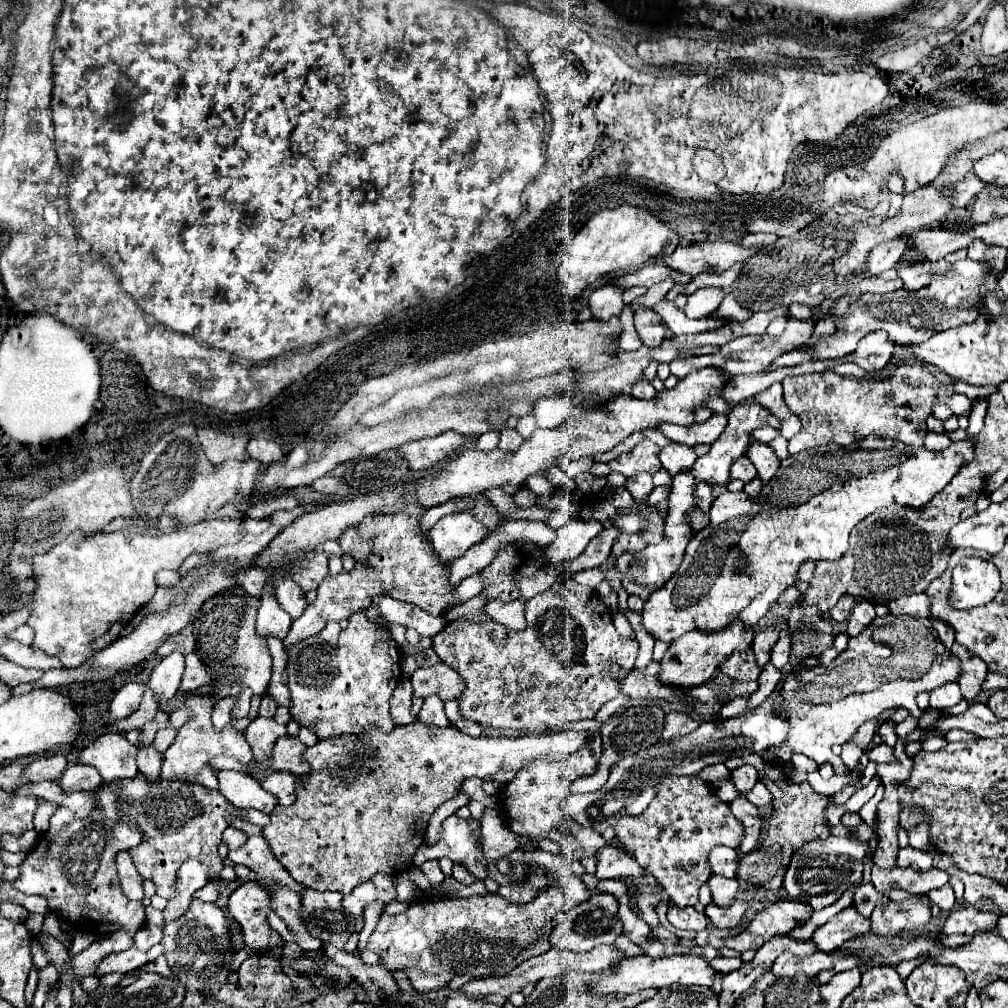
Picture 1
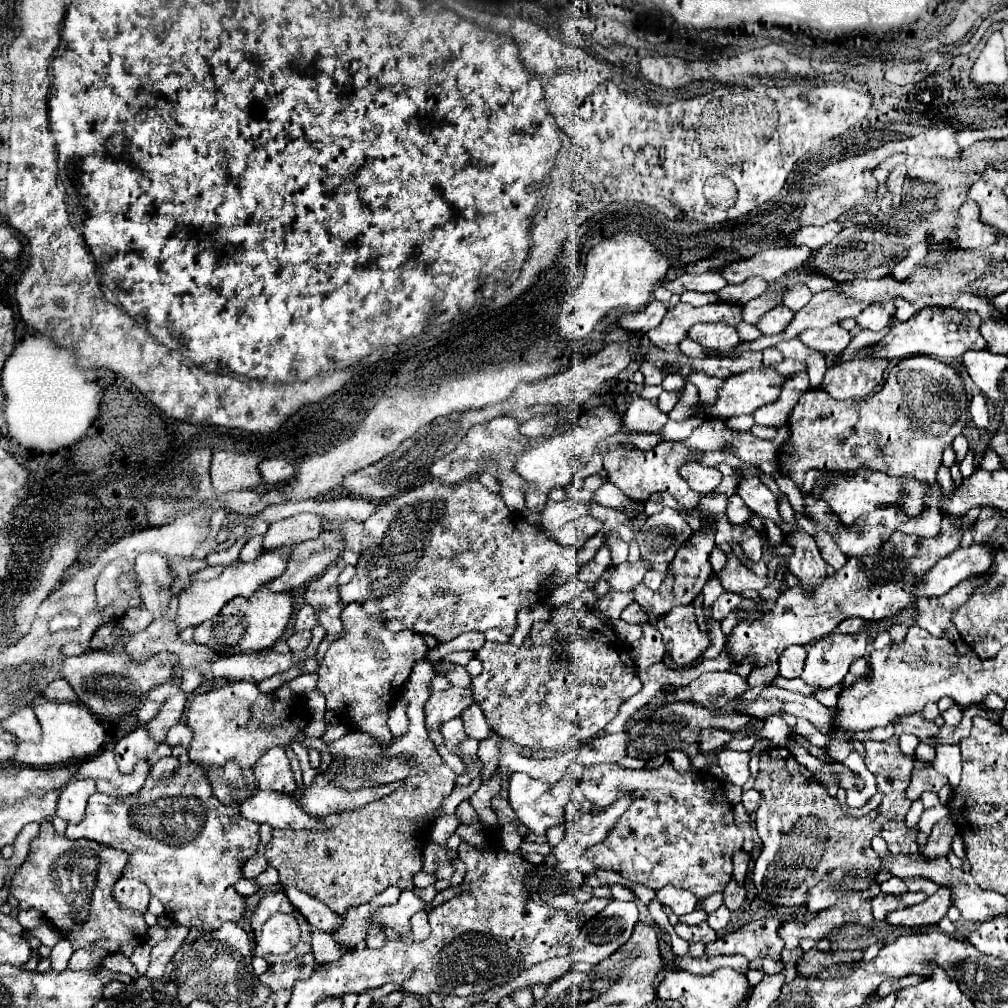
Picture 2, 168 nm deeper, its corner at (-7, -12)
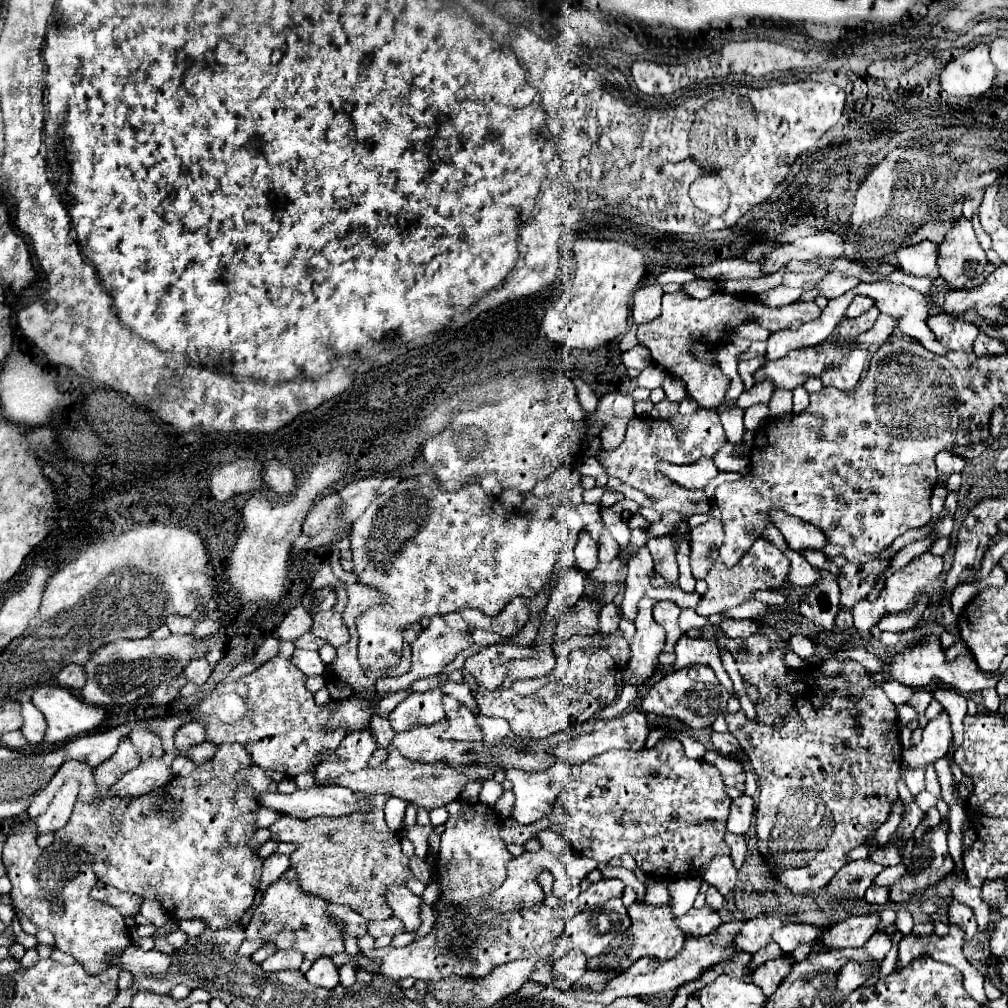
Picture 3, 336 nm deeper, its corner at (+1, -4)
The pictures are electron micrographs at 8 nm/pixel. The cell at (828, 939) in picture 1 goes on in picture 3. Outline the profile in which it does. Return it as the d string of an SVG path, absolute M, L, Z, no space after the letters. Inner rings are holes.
M786 924L784 928L774 932L774 942L784 952L794 952L796 946L814 942L820 936L820 930L816 926L804 926L804 924Z

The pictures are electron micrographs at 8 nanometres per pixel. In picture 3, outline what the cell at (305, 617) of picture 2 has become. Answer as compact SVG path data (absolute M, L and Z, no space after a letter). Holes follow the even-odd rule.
M298 604L282 620L282 624L278 628L278 638L280 640L292 640L294 642L300 634L308 632L310 628L312 628L312 616L304 610L302 604Z

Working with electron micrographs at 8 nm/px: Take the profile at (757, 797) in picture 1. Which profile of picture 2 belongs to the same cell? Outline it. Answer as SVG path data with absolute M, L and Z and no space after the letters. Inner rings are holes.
M754 788L742 792L742 804L744 804L744 808L746 808L750 814L754 814L756 808L760 806L760 792L754 790Z

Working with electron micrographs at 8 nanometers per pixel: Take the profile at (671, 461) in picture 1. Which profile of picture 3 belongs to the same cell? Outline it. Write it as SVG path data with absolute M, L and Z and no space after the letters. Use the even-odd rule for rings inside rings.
M698 460L696 464L668 464L666 474L684 488L704 490L708 480L718 474L718 468L714 466L714 460Z

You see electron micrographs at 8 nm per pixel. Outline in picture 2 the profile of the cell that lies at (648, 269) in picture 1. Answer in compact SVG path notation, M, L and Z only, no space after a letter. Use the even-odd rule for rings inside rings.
M706 272L706 274L682 274L678 278L664 280L662 282L664 288L668 288L670 292L682 294L688 290L696 290L696 292L718 292L722 286L726 286L726 280L718 274L718 272Z

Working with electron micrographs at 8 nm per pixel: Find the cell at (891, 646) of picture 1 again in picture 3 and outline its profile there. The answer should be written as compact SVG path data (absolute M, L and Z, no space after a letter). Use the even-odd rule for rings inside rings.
M924 634L916 642L906 644L902 650L898 650L894 654L892 662L888 664L888 672L902 686L924 688L924 686L928 686L932 682L942 682L942 684L952 686L958 692L964 692L964 694L982 692L984 688L996 688L996 684L1002 678L1002 674L980 670L980 666L976 664L976 660L974 660L972 654L958 656L954 660L948 660L946 658L946 650L940 646L940 638L936 634Z

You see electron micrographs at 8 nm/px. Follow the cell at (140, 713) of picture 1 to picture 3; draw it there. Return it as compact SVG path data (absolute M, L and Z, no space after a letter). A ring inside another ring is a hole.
M128 736L122 738L114 756L110 756L108 760L104 760L100 766L94 768L94 778L98 788L110 788L116 780L120 780L126 772L130 772L138 764L140 764L140 756L134 744L130 742Z

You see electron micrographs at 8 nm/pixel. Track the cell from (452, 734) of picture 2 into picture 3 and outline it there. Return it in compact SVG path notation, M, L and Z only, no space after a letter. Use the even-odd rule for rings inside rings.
M460 706L456 718L448 720L450 726L442 734L442 740L460 740L460 742L482 742L482 730L476 722L476 716L466 708Z

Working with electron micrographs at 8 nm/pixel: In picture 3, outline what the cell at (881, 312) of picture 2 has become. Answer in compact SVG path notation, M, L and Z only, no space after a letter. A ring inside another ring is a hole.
M857 295L846 310L846 314L848 314L850 318L854 318L854 316L852 316L853 305L857 306L856 312L858 312L857 315L860 316L874 306L874 301L867 296Z

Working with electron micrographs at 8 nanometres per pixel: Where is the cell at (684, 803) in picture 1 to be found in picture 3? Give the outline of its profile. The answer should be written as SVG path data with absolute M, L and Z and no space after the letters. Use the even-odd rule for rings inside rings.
M676 738L660 740L650 750L608 750L584 764L574 764L572 778L560 792L560 804L570 814L564 838L578 854L602 864L608 864L614 856L632 854L638 868L652 876L700 872L712 856L728 856L724 834L730 802L720 772L704 760L686 758Z

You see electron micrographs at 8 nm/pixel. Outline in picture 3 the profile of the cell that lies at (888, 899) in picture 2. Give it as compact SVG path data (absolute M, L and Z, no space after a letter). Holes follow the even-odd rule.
M872 884L868 890L866 890L866 896L864 896L864 900L868 902L868 904L878 904L878 906L882 906L882 904L886 904L888 902L888 888L886 886L876 886L876 884Z

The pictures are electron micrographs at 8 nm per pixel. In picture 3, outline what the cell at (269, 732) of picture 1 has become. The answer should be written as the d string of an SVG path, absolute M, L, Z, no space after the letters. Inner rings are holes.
M250 766L250 768L238 770L236 772L236 780L248 782L254 788L254 794L260 794L264 790L276 792L276 788L278 788L278 784L270 776L266 776L266 772L262 768L258 768L258 766Z

